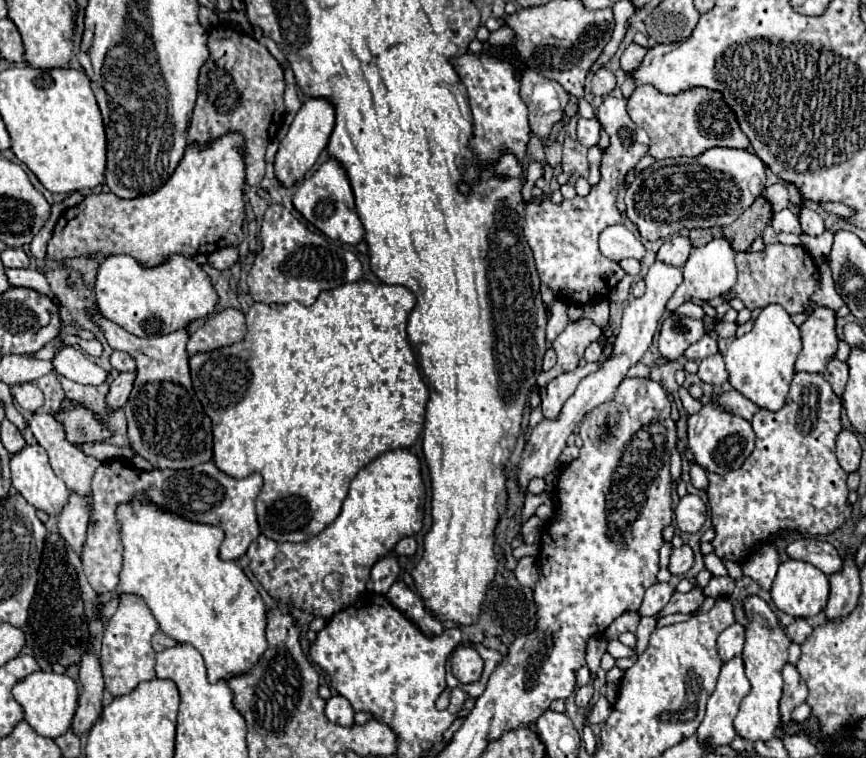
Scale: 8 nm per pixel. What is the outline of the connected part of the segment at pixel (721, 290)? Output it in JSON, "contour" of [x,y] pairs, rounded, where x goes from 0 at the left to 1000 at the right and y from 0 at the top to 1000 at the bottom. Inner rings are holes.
{"contour":[[[836,313],[822,315],[813,326],[799,328],[792,350],[790,350],[790,371],[783,376],[778,389],[771,397],[771,408],[778,410],[794,394],[808,394],[808,397],[820,397],[824,392],[831,392],[841,387],[850,376],[850,350],[848,350],[848,331],[841,323]]]}

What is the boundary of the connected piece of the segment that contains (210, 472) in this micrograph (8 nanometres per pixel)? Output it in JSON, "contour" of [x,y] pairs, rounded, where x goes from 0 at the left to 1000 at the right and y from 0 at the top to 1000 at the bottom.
{"contour":[[[127,606],[120,608],[106,632],[106,656],[109,669],[102,687],[99,714],[95,719],[95,751],[102,769],[109,780],[132,780],[136,772],[136,759],[141,751],[141,714],[139,714],[139,690],[134,685],[134,669],[152,658],[176,661],[192,677],[206,679],[224,690],[238,690],[254,695],[261,708],[254,722],[254,737],[273,740],[277,737],[286,719],[300,706],[296,687],[296,656],[303,645],[303,629],[291,624],[284,632],[270,632],[256,624],[247,608],[231,611],[222,619],[178,619],[162,621],[152,613],[150,606]]]}

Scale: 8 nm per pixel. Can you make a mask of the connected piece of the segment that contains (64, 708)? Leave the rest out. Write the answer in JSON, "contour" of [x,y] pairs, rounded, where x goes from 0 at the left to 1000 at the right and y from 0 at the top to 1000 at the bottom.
{"contour":[[[42,885],[28,893],[25,898],[21,898],[14,914],[16,914],[16,922],[28,933],[28,946],[44,970],[65,975],[79,964],[79,956],[83,954],[85,938],[90,933],[90,904],[83,893],[79,893],[76,888]]]}

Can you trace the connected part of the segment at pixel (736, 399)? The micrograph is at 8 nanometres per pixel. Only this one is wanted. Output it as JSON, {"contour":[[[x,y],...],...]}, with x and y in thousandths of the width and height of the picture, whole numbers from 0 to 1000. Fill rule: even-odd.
{"contour":[[[843,516],[843,518],[836,518],[836,521],[829,521],[829,524],[822,524],[822,526],[815,526],[815,529],[822,529],[822,532],[834,532],[841,542],[859,550],[859,553],[868,553],[871,545],[878,540],[873,532],[868,532],[866,526],[861,526],[857,518],[852,516]]]}

